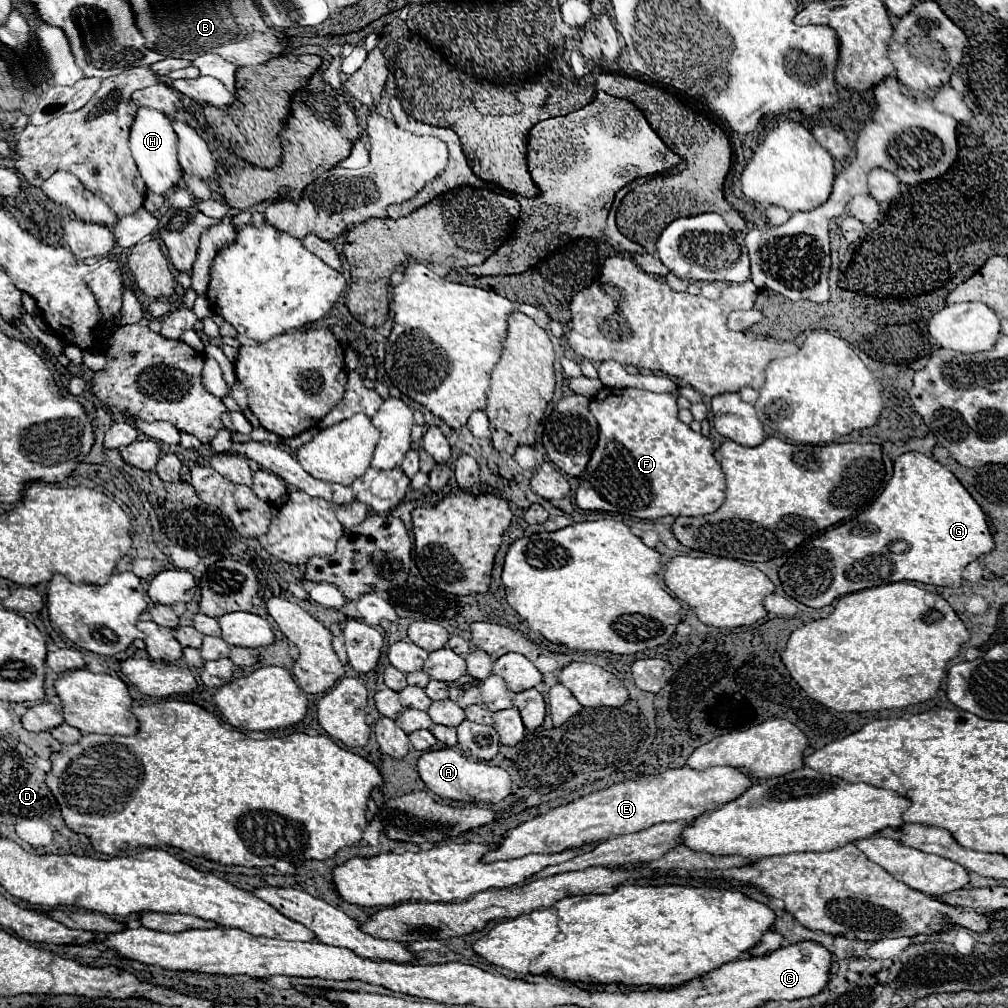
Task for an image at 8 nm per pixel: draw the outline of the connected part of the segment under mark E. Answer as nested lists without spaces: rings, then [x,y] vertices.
[[[678,767],[658,775],[622,781],[608,789],[584,795],[568,805],[550,809],[548,813],[542,813],[510,829],[504,835],[500,849],[486,853],[482,861],[518,859],[530,853],[558,853],[564,849],[580,847],[584,843],[636,833],[664,821],[692,821],[706,811],[716,811],[720,805],[738,799],[742,793],[746,793],[746,789],[750,789],[752,783],[756,783],[756,779],[736,767],[708,767],[704,771]]]

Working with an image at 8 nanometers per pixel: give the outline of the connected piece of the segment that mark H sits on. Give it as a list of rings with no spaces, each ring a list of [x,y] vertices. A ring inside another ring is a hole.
[[[140,107],[130,131],[130,149],[132,157],[138,165],[138,171],[146,183],[146,187],[158,195],[166,195],[172,187],[176,187],[182,179],[182,169],[176,157],[176,133],[170,125],[170,119],[148,107]]]

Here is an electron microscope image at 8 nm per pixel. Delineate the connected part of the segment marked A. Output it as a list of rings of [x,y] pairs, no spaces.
[[[458,749],[424,751],[418,759],[418,773],[424,785],[444,801],[500,803],[510,795],[510,775],[502,767],[492,767],[486,761],[472,761]]]

